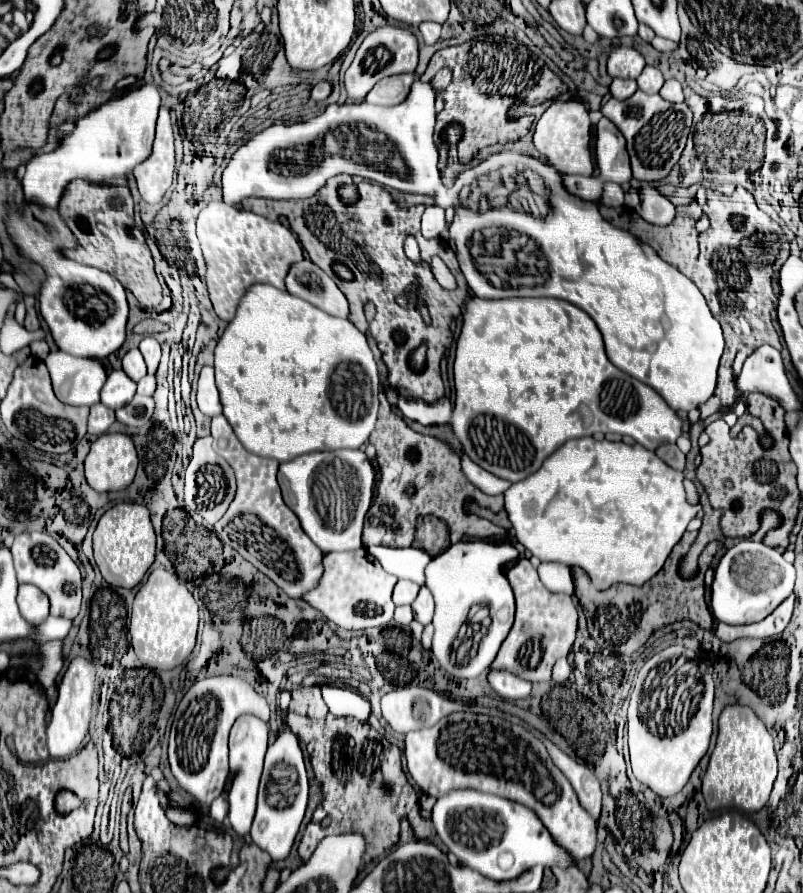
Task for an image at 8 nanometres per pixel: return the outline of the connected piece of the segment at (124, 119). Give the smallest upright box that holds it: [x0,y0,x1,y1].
[22,85,158,209]

